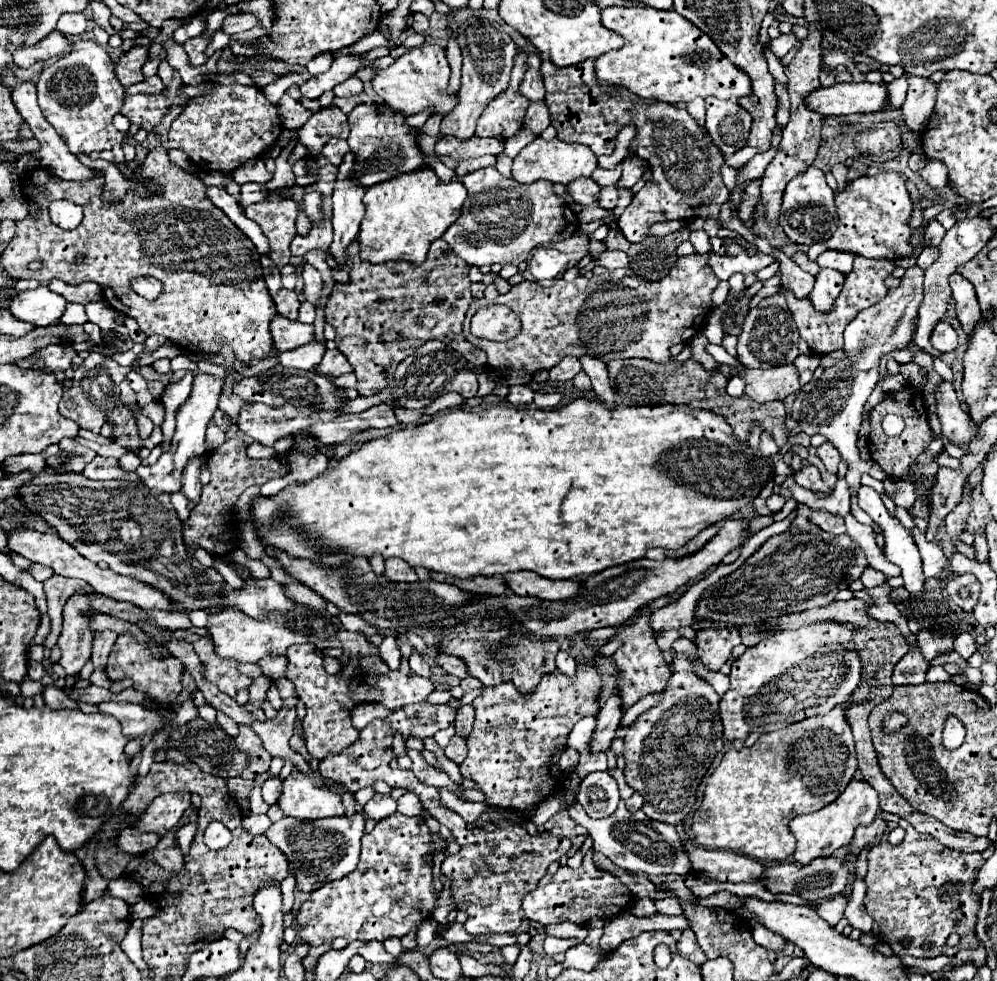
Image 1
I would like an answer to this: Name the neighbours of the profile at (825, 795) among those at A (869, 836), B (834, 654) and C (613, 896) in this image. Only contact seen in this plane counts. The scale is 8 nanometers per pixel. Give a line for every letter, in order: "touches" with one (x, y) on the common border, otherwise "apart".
A: apart
B: touches (813, 715)
C: apart

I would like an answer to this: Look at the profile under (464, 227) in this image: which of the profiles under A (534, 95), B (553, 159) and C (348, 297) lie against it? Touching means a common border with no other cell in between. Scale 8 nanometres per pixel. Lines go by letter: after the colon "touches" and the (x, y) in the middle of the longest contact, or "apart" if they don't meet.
A: apart
B: touches (531, 182)
C: touches (453, 251)

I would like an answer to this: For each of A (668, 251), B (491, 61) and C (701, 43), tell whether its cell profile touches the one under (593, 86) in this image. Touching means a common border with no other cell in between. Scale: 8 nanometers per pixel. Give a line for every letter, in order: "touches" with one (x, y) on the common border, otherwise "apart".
A: touches (628, 239)
B: apart
C: touches (626, 88)

